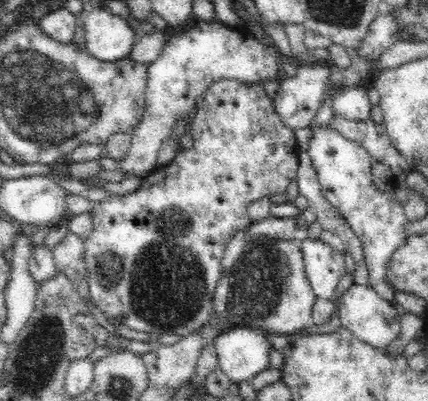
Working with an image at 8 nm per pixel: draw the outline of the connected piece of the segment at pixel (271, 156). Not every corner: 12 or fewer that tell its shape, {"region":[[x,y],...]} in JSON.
{"region":[[257,82],[194,140],[90,210],[91,300],[152,338],[213,313],[247,206],[296,178]]}

